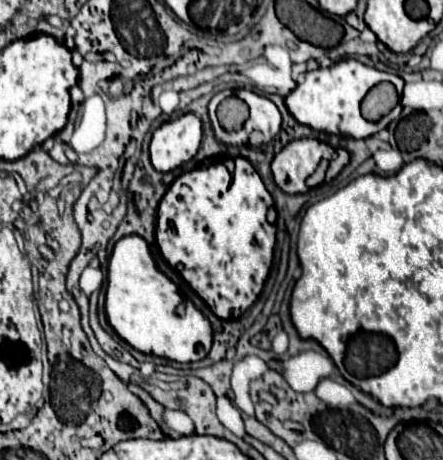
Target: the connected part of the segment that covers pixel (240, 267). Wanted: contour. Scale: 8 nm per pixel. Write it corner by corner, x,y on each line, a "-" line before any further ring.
242,156
234,158
234,170
226,168
224,158
204,160
200,168
178,176
160,202
156,218
156,242
162,256
222,320
240,318
256,302
264,288
276,244
276,226
266,220
266,212
272,208
272,204
274,200
260,174
250,160

